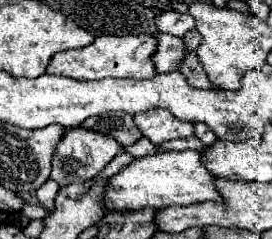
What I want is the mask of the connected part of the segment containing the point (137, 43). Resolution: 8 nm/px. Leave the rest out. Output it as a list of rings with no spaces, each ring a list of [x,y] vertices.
[[[150,34],[138,36],[98,36],[92,44],[76,50],[64,50],[56,54],[46,72],[56,76],[68,76],[74,80],[100,80],[100,78],[150,78],[156,74],[150,60],[156,48],[156,40]]]

